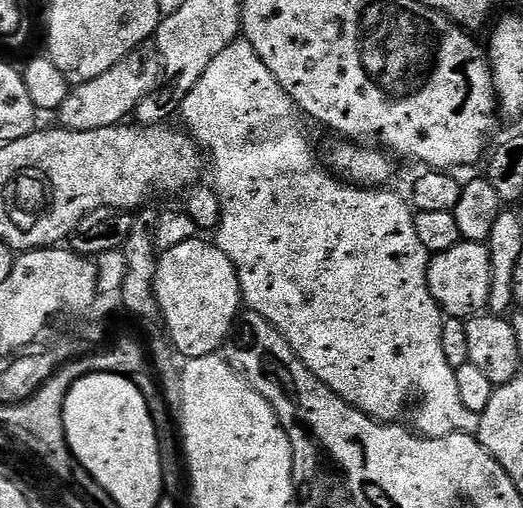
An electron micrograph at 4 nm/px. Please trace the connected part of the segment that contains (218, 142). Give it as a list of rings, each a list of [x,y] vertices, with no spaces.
[[[237,41],[231,43],[226,49],[222,49],[222,53],[218,53],[218,57],[214,57],[214,61],[210,61],[210,65],[206,65],[206,73],[202,73],[202,77],[198,77],[198,85],[194,85],[194,89],[190,89],[188,95],[183,96],[178,104],[178,115],[184,118],[184,124],[182,124],[183,130],[187,132],[193,143],[201,152],[204,151],[208,154],[208,163],[206,159],[206,171],[212,174],[212,180],[210,180],[210,186],[215,191],[217,199],[220,202],[221,213],[220,223],[217,224],[214,230],[214,242],[218,249],[222,249],[222,253],[226,253],[232,264],[236,266],[236,272],[239,277],[240,296],[243,304],[249,309],[260,316],[272,327],[278,329],[282,333],[285,341],[291,346],[292,351],[302,361],[308,369],[310,369],[320,381],[322,381],[327,387],[334,393],[338,393],[343,400],[345,400],[351,407],[359,409],[360,412],[366,413],[372,419],[377,419],[380,422],[395,422],[401,417],[401,413],[404,409],[404,405],[414,396],[416,393],[420,396],[420,408],[414,413],[414,423],[416,425],[415,430],[419,434],[423,435],[426,439],[437,439],[438,437],[450,437],[451,435],[476,435],[480,429],[480,416],[470,413],[470,409],[466,409],[466,405],[462,405],[462,397],[458,394],[458,377],[456,376],[456,368],[447,364],[446,357],[443,356],[442,350],[442,325],[444,320],[443,311],[434,301],[433,295],[428,289],[428,250],[422,245],[422,241],[418,238],[418,233],[414,230],[414,221],[412,216],[414,214],[413,208],[410,206],[409,200],[404,199],[400,195],[395,195],[394,192],[388,191],[389,189],[381,189],[379,187],[357,187],[355,183],[347,181],[341,181],[331,170],[320,171],[320,163],[316,160],[316,155],[312,152],[312,143],[303,135],[300,131],[280,131],[277,135],[268,135],[265,139],[256,139],[256,134],[259,131],[268,131],[271,127],[276,127],[279,123],[284,123],[291,117],[292,111],[294,112],[294,104],[291,99],[285,95],[282,85],[278,85],[278,81],[274,81],[274,73],[270,73],[270,69],[266,69],[266,65],[262,65],[262,61],[258,57],[258,53],[254,53],[254,49],[247,41]]]

